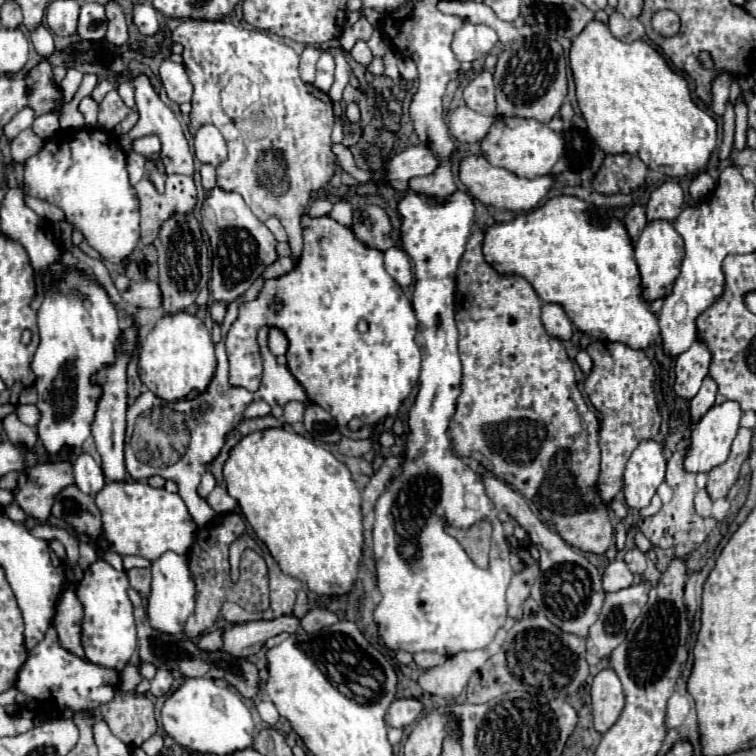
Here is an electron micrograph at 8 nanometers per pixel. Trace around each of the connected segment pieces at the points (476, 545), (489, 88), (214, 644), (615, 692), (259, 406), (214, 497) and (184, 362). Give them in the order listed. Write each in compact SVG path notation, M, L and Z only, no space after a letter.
M481 521L471 529L451 529L451 535L459 539L465 553L479 567L487 567L489 563L489 541L491 541L491 525L489 521Z
M479 71L463 89L463 99L467 107L481 115L495 115L495 85L493 85L493 73Z
M213 631L213 633L205 633L199 641L199 649L201 651L217 651L221 649L221 631Z
M603 669L595 675L591 685L593 699L593 727L605 733L621 715L625 705L625 695L619 677L613 669Z
M253 401L253 403L245 409L243 417L245 417L245 419L255 419L255 417L265 417L265 415L269 415L269 413L271 413L271 407L269 407L265 401Z
M217 485L217 487L209 493L207 503L209 503L215 511L219 511L219 513L231 513L231 511L235 511L235 507L237 507L237 501L235 501L235 499L227 493L227 489L221 487L221 485Z
M185 311L165 315L155 329L145 335L139 353L139 377L141 381L163 401L193 399L201 395L215 373L215 351L211 333L205 323Z

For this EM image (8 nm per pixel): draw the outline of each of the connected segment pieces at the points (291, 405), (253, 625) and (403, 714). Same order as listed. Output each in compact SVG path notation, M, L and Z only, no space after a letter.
M289 401L283 409L285 409L283 419L285 419L287 423L297 423L297 421L303 421L305 403L299 403L299 401Z
M291 615L277 617L273 621L249 621L243 625L233 625L223 631L223 651L233 657L251 657L269 637L295 631L299 631L299 619Z
M403 697L393 703L389 709L389 725L391 727L407 727L417 721L425 713L423 703L415 697Z

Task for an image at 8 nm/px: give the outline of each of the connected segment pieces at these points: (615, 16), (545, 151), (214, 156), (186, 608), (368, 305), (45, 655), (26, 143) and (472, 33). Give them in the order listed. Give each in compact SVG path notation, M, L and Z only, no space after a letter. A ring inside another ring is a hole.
M617 11L611 13L611 17L609 17L609 29L611 29L615 39L621 39L625 43L637 41L637 39L641 39L645 35L645 29L643 29L639 19L625 19Z
M501 117L497 119L489 133L481 141L483 157L497 167L503 167L517 177L535 179L539 175L547 175L551 167L564 155L563 139L561 135L553 133L545 123L537 119L523 119L523 117Z
M205 125L195 133L195 157L201 163L217 167L227 159L227 143L215 125Z
M167 551L157 561L153 561L151 573L153 573L153 581L151 581L151 595L147 603L147 615L149 615L151 627L169 635L181 633L187 617L195 609L195 581L189 569L189 557Z
M303 215L303 239L305 247L299 257L297 267L279 277L265 281L263 291L255 301L241 303L239 319L233 323L227 335L227 355L231 365L231 385L257 389L262 379L262 359L257 345L257 331L265 325L281 329L289 339L287 349L287 367L295 375L295 379L305 387L311 403L329 411L329 415L337 421L341 435L349 439L367 439L373 433L373 425L385 417L393 417L401 403L409 397L413 385L419 379L421 369L421 349L415 343L417 319L409 299L403 289L395 283L395 279L383 267L383 253L365 247L351 229L341 227L337 221L329 217L311 219ZM279 303L281 309L273 311L273 305ZM359 319L369 321L369 331L359 333ZM359 417L365 427L359 431L349 431L347 423Z
M49 627L43 641L29 651L27 661L19 669L15 687L17 691L29 695L31 699L47 703L59 711L67 707L73 713L79 713L79 711L89 711L103 703L109 703L115 691L119 689L119 673L117 669L95 665L89 659L77 657L71 651L63 649L55 627Z
M23 131L21 137L15 139L13 143L15 145L11 145L13 147L11 155L15 157L17 163L25 163L29 157L33 157L33 155L37 155L41 151L45 141L41 137L37 137L33 131Z
M465 23L453 37L451 51L457 61L481 61L495 49L497 33L487 25Z

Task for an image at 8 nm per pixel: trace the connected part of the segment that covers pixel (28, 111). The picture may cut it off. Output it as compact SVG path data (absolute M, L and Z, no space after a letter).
M23 107L5 127L3 127L3 133L5 137L11 141L13 137L17 137L23 129L29 129L35 121L35 111L31 107Z

